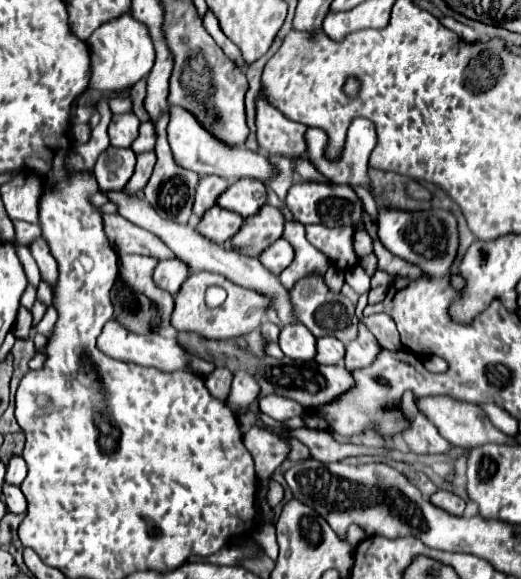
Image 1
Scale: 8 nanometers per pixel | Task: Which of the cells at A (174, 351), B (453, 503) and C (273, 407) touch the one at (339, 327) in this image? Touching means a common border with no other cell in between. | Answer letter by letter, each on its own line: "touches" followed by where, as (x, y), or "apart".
A: apart
B: apart
C: apart

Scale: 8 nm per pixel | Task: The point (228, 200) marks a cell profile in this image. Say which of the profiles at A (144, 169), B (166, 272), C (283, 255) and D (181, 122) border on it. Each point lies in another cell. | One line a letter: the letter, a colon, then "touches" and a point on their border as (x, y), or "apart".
A: apart
B: apart
C: apart
D: touches (251, 178)

